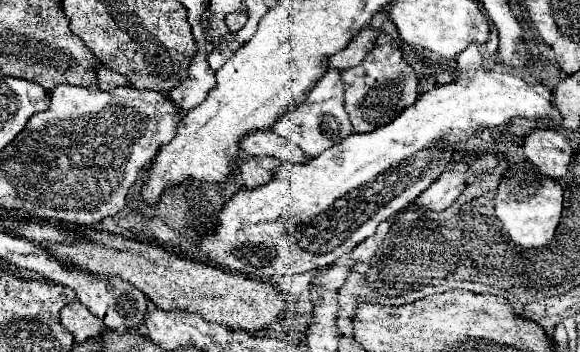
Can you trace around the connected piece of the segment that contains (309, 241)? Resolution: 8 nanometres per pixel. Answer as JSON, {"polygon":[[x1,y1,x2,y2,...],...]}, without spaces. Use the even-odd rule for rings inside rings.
{"polygon":[[471,43,467,48,458,55,458,69,460,69,460,75,456,81,448,83,448,85,442,85,440,89,432,89,424,95,420,95,420,99,402,111,402,115,398,115,392,123,388,123,386,127,378,127,370,133,354,133,350,135,348,139,344,139,342,143,326,149,322,155,310,159,306,165,280,165,276,169,276,175,270,183,258,187,258,189,244,189,244,191,238,191,234,197,230,197,224,205,224,209,220,211,218,215,218,233,216,235,222,235,226,237,226,241,232,241,234,245,240,243,240,247,248,247,248,249,254,249,254,277,272,277,272,275,296,275,296,273,306,273,306,271,314,271,314,269,322,269,326,265,332,265,336,259,340,259,342,255,350,253,362,239,368,239,370,235,374,235,376,227,380,221,386,221,388,217,392,217,394,213,398,213,400,209,406,209,426,187,430,187,430,183,434,183,442,171,446,169,446,165,450,163,450,157,452,157,452,151,468,141,476,131,478,127,496,127,496,125,502,125,514,117,526,117,530,121,536,121,540,127,554,127,558,129,558,109,552,107,552,91,544,85,528,85,526,81,514,77,514,75,506,75,506,73,488,73,484,71,482,66,482,55,479,51,477,44]]}

